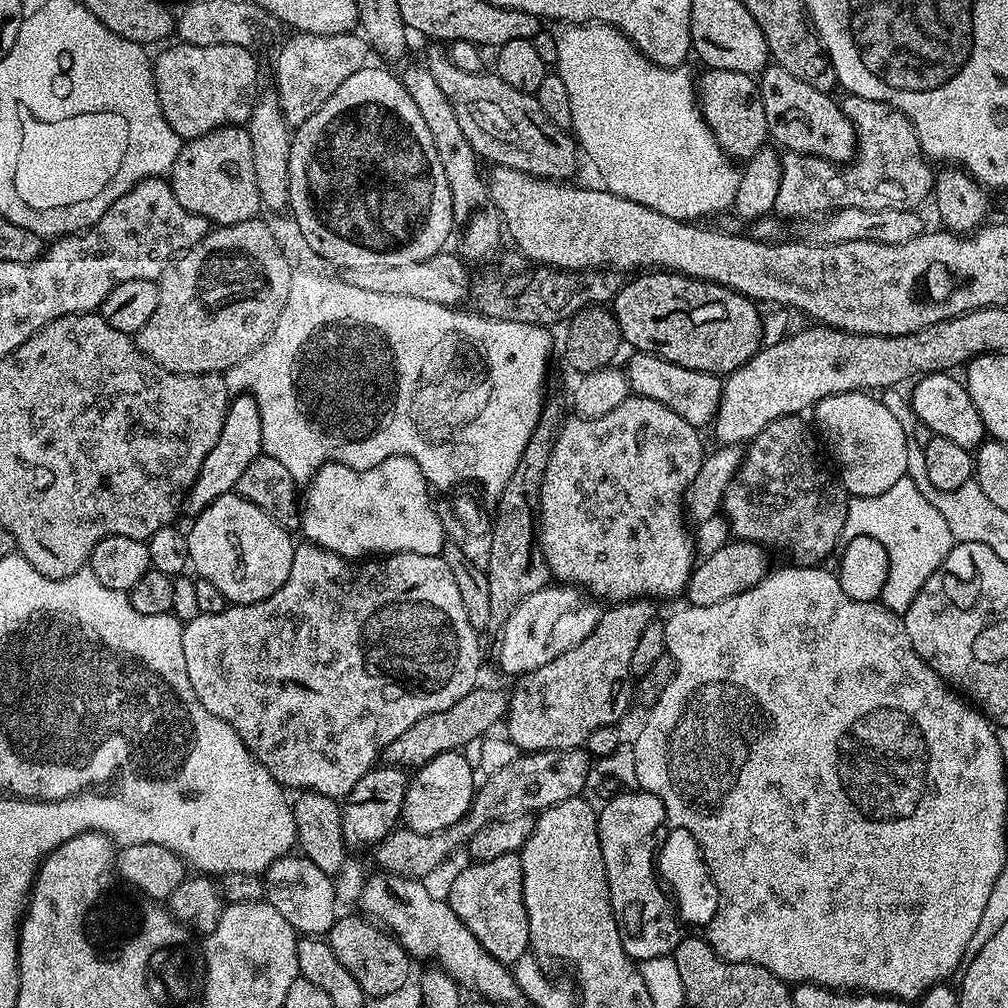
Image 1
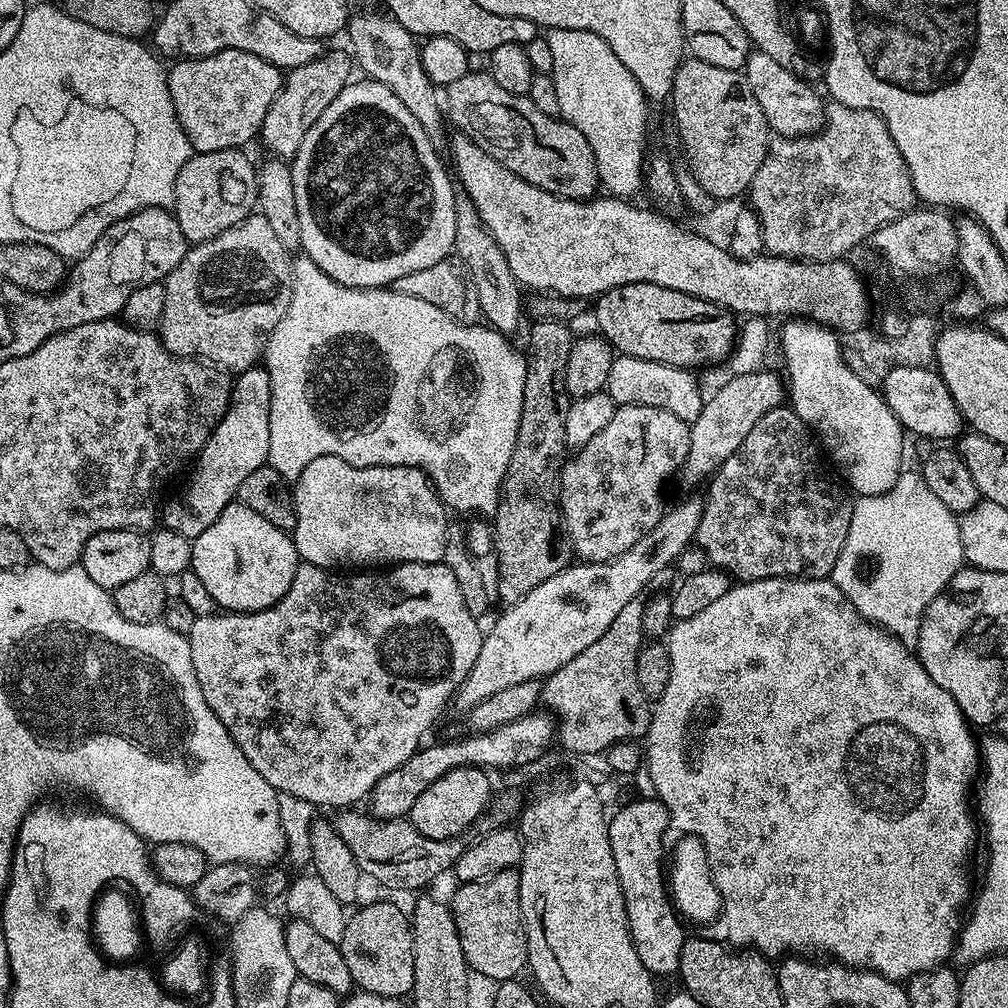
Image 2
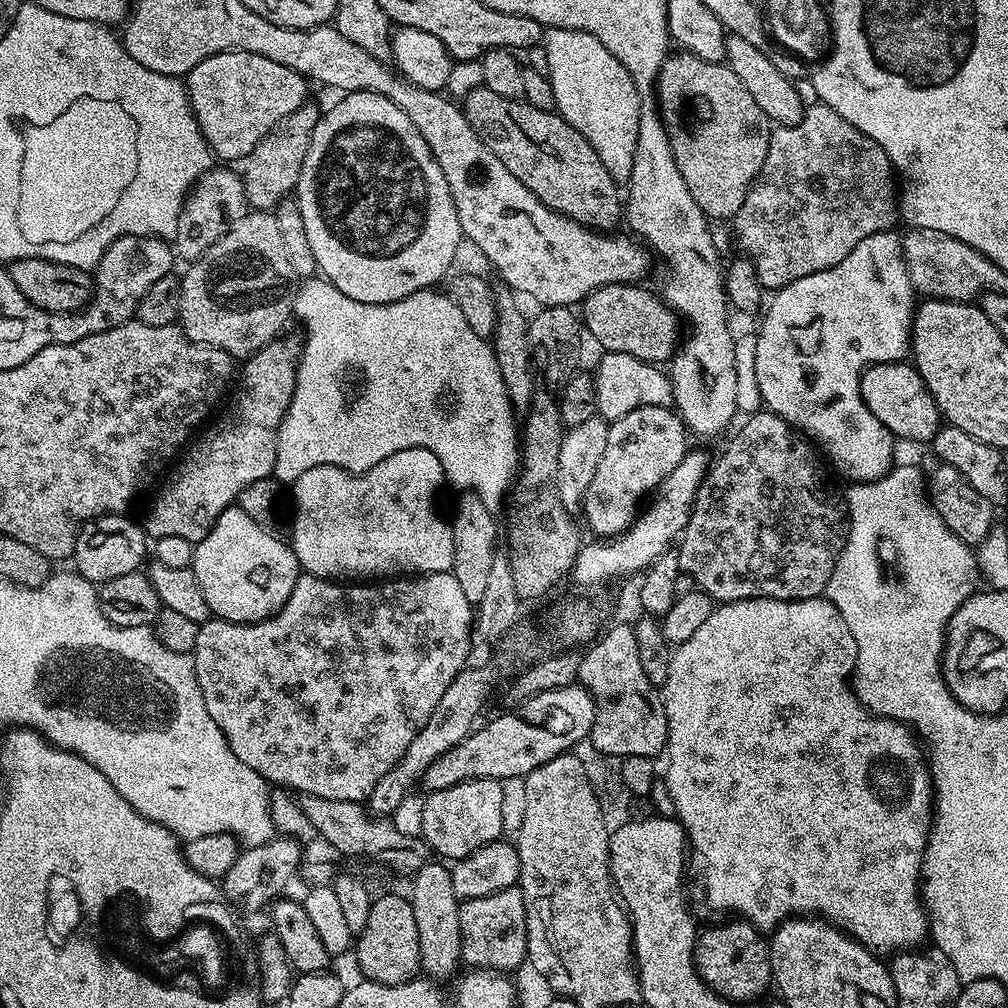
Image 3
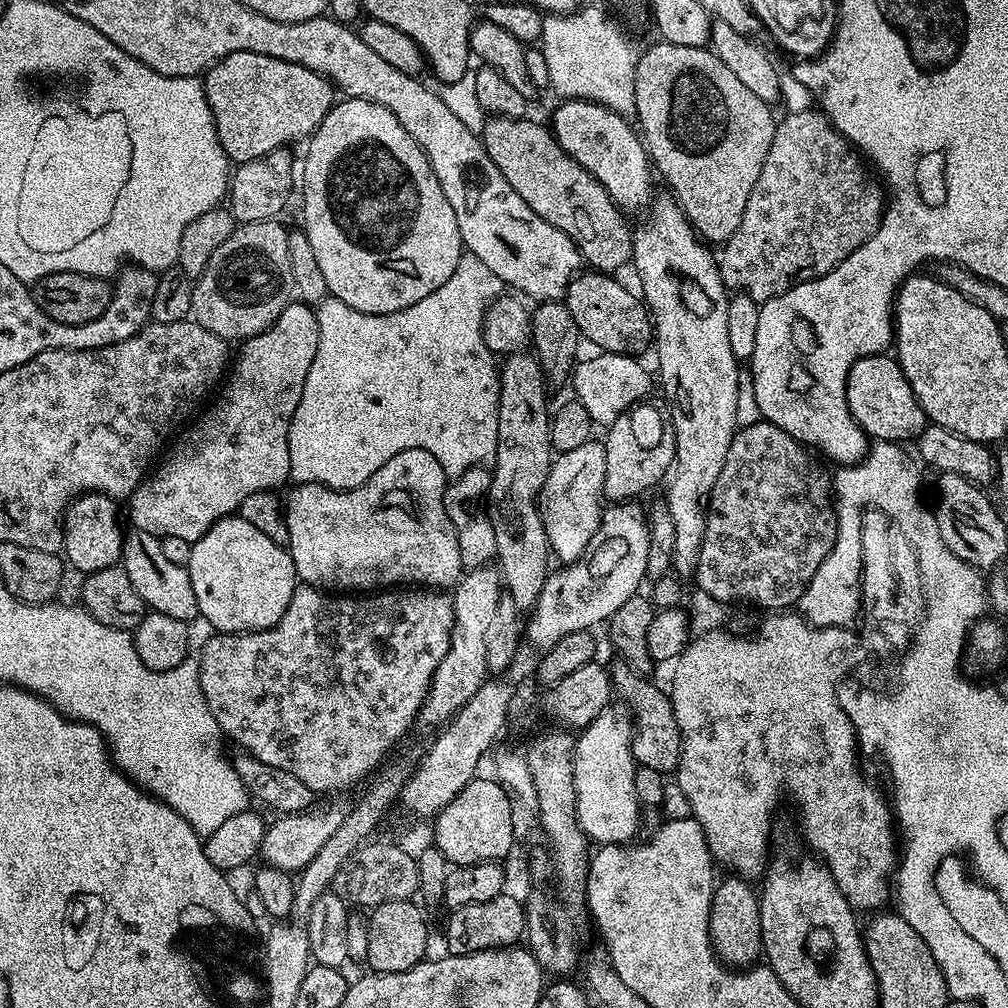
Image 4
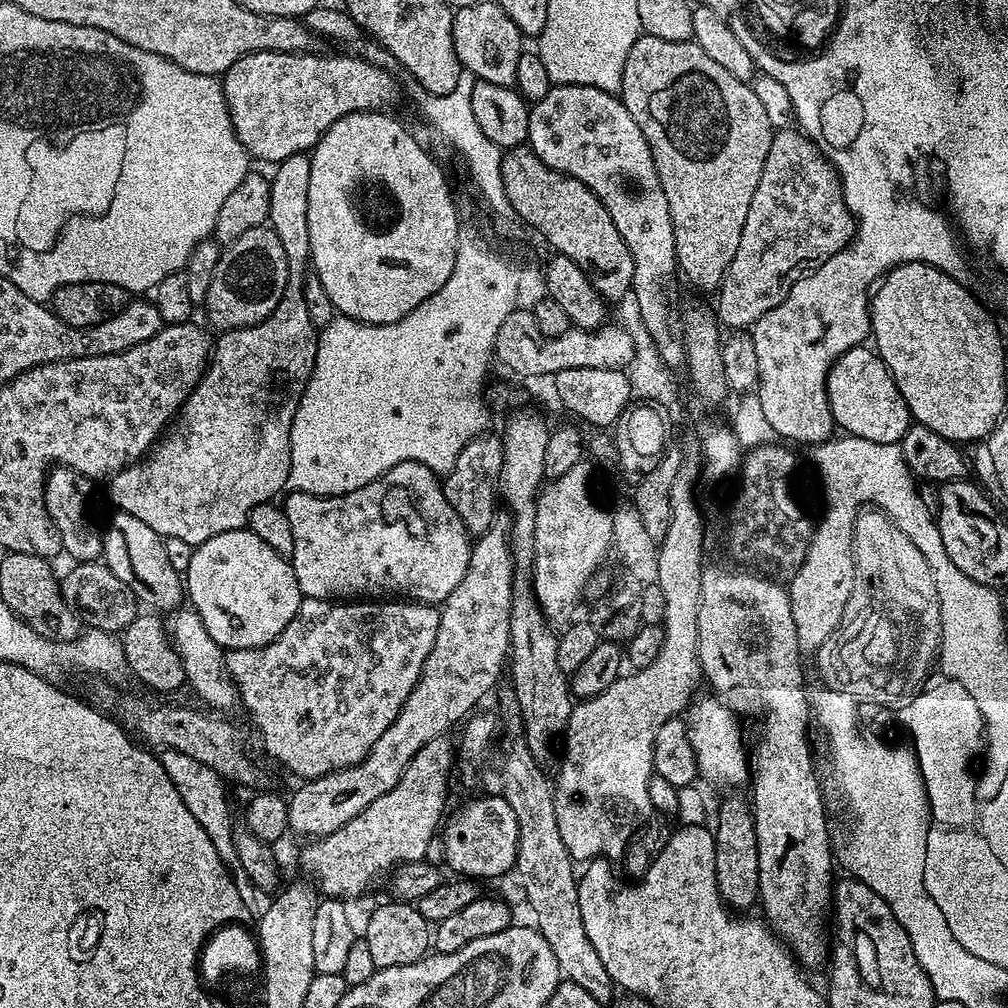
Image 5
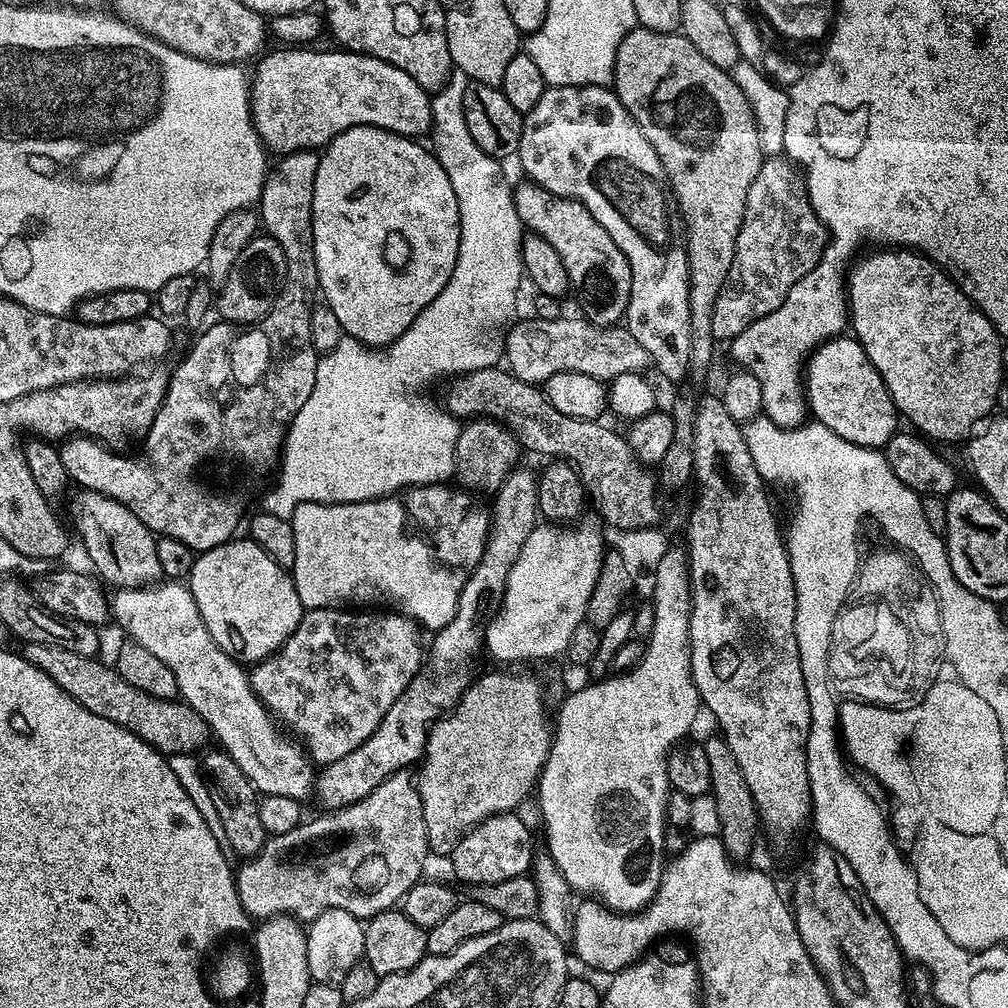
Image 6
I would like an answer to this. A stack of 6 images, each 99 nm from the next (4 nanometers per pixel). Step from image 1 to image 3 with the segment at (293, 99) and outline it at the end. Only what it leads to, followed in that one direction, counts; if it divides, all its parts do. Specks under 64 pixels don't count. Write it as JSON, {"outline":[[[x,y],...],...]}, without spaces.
{"outline":[[[306,102],[294,114],[290,114],[281,124],[276,125],[250,154],[242,161],[244,193],[249,205],[256,210],[272,210],[283,200],[295,193],[298,174],[302,174],[302,162],[306,162],[306,150],[310,150],[310,138],[314,126],[319,122],[322,108],[313,102]]]}

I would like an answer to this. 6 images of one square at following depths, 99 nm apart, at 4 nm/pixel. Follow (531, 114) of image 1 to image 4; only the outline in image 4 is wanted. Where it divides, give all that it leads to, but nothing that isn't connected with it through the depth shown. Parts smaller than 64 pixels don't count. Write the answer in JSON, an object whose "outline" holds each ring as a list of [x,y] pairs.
{"outline":[[[498,115],[485,119],[482,139],[488,157],[538,218],[544,218],[550,226],[558,226],[558,230],[576,241],[576,248],[589,269],[619,273],[619,268],[632,259],[633,229],[624,221],[625,213],[606,194],[602,182],[558,146],[545,125],[543,128],[528,119]]]}

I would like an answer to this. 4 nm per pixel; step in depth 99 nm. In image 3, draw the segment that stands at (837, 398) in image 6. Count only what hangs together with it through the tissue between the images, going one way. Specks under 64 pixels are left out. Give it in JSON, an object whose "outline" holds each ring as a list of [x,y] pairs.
{"outline":[[[908,362],[891,364],[869,364],[860,374],[860,393],[865,406],[892,432],[893,437],[904,440],[917,440],[927,445],[942,426],[942,417],[926,382],[917,374],[915,367]]]}

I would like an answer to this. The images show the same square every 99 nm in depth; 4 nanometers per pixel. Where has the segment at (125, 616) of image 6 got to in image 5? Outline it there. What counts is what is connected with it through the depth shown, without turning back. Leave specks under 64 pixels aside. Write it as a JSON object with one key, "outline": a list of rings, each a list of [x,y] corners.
{"outline":[[[181,607],[167,621],[166,631],[173,646],[176,647],[177,654],[182,658],[182,666],[184,667],[187,683],[190,688],[192,684],[193,690],[209,704],[207,707],[220,714],[228,714],[232,707],[237,707],[238,693],[236,691],[236,683],[233,682],[232,675],[228,673],[225,649],[217,646],[214,638],[210,638],[210,634],[206,630],[206,626],[199,614],[191,607]]]}

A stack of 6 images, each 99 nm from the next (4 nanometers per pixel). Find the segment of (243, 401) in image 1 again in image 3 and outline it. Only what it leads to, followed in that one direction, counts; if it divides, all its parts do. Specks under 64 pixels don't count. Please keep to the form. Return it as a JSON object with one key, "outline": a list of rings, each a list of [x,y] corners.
{"outline":[[[287,336],[271,340],[243,361],[240,389],[228,413],[213,428],[205,427],[204,437],[183,453],[184,461],[173,470],[168,485],[157,494],[148,517],[142,520],[149,537],[166,538],[166,534],[174,534],[195,545],[206,538],[218,514],[239,501],[246,486],[272,476],[278,430],[294,394],[296,364],[300,361],[302,347],[297,337],[295,340]]]}

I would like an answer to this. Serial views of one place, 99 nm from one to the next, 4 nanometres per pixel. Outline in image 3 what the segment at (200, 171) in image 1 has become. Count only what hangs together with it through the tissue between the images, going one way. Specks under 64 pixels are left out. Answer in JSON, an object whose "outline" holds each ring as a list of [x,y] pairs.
{"outline":[[[213,166],[192,185],[178,218],[174,237],[174,252],[184,262],[197,260],[218,238],[228,233],[235,220],[239,220],[249,207],[244,193],[244,177],[239,171],[231,172],[228,166]]]}

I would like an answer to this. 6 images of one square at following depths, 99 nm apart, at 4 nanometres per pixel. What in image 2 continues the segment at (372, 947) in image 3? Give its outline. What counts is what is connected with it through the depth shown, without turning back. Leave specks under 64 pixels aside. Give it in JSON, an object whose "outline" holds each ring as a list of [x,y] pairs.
{"outline":[[[376,900],[365,908],[359,908],[348,916],[346,930],[339,943],[353,985],[361,992],[407,997],[414,986],[414,942],[409,913],[388,900]]]}

